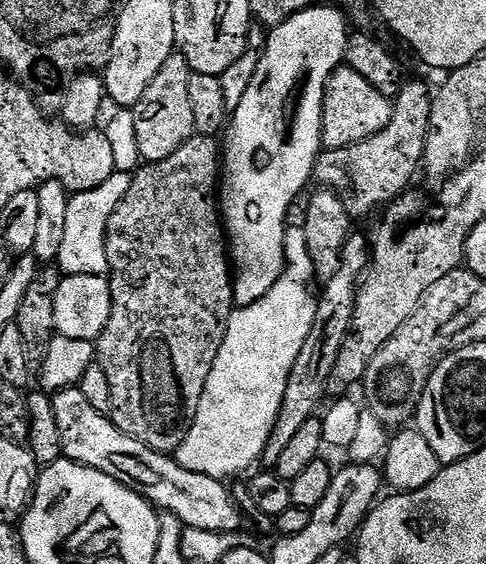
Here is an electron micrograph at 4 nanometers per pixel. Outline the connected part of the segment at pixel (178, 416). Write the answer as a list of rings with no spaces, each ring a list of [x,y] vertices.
[[[193,136],[186,140],[186,144],[182,144],[182,148],[178,148],[178,152],[166,156],[166,160],[141,165],[141,170],[132,174],[130,192],[122,196],[122,204],[114,208],[114,216],[110,216],[110,224],[106,228],[107,277],[112,287],[112,311],[109,322],[95,340],[95,344],[97,362],[106,368],[106,376],[110,379],[112,401],[110,417],[113,424],[122,432],[138,439],[151,450],[167,455],[179,450],[182,440],[186,440],[198,416],[198,404],[202,404],[202,392],[206,388],[206,380],[210,380],[210,368],[214,368],[214,360],[218,360],[218,352],[222,348],[222,340],[226,336],[228,321],[234,309],[232,297],[234,270],[230,265],[230,251],[218,201],[218,187],[222,181],[222,146],[216,141],[217,139],[212,136]]]

